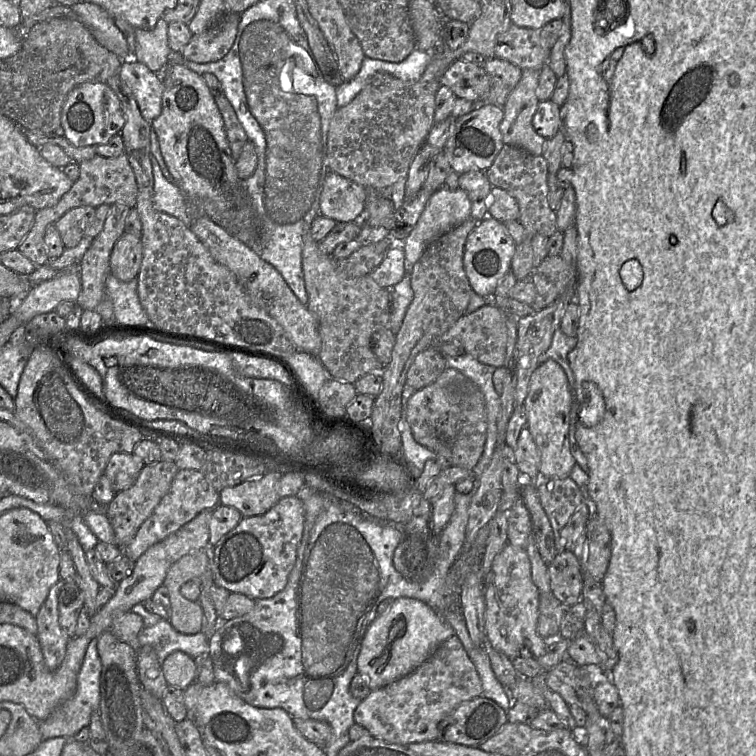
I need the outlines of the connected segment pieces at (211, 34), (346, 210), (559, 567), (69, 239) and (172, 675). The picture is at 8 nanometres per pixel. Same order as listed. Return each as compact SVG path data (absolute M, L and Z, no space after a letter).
M226 12L201 34L193 35L181 51L181 56L195 63L210 63L222 59L236 37L240 14Z
M329 171L320 196L319 215L336 222L358 218L365 203L365 188L343 176Z
M573 551L557 554L548 571L552 593L561 603L572 607L582 601L583 570Z
M92 206L75 207L54 223L65 248L73 248L79 244L94 215L95 208Z
M177 650L169 654L161 664L169 685L185 690L196 678L196 661L189 654Z

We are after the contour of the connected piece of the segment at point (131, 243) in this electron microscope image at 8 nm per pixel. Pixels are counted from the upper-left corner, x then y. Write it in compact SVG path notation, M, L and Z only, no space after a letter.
M123 233L110 256L110 274L128 282L138 276L143 258L141 237Z

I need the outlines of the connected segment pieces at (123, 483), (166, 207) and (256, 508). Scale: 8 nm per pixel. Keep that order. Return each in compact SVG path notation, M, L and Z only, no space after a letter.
M119 452L113 454L103 474L109 480L115 493L133 486L146 464L133 453Z
M151 155L150 162L153 175L154 207L190 227L193 219L189 213L189 203L184 194L173 181L168 181L164 177L157 160Z
M270 471L262 477L227 487L220 491L220 504L236 508L244 517L263 515L281 499L281 477L280 471Z

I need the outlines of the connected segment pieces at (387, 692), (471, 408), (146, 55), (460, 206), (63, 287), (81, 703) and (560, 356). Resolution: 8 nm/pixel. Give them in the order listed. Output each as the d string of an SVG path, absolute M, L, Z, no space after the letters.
M454 634L433 654L408 675L389 685L372 690L354 711L355 723L365 727L371 736L394 744L410 744L438 740L438 725L462 702L482 694L482 683L477 669L460 639Z
M446 368L432 384L415 390L407 401L405 419L409 423L414 439L436 454L443 466L454 466L472 470L479 461L487 435L487 413L485 398L479 387L460 371Z
M157 20L152 29L135 29L135 48L133 57L150 71L157 73L170 63L172 54L168 45L168 24Z
M437 189L404 240L405 260L415 264L433 241L470 217L471 201L464 190Z
M80 264L71 265L35 286L15 302L12 315L26 324L33 317L54 311L63 301L75 302L81 292Z
M98 637L92 639L87 647L84 661L78 674L75 694L60 704L47 719L38 721L43 740L53 737L73 738L82 728L88 727L91 715L99 710L102 664L97 651L97 643Z
M560 328L555 330L551 345L538 359L538 366L548 360L554 360L563 369L569 384L572 403L576 400L576 385L572 369L569 365L568 355L577 344L577 336L567 336Z

